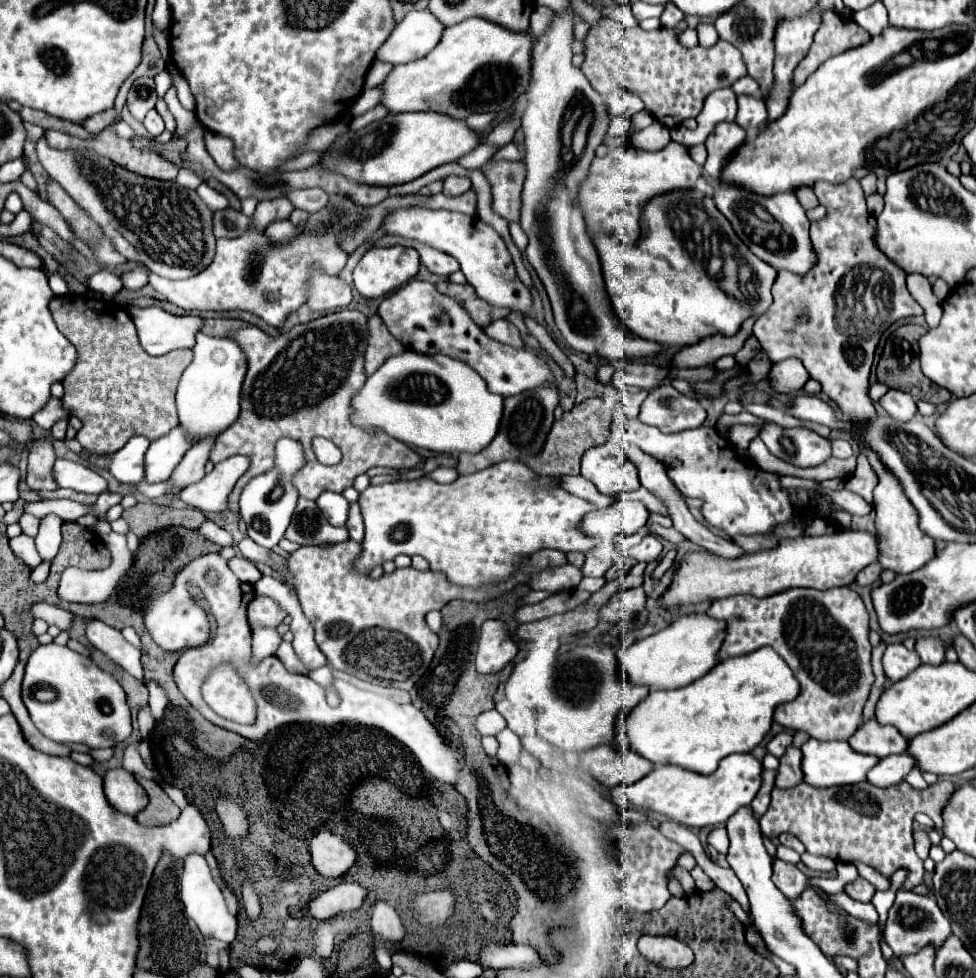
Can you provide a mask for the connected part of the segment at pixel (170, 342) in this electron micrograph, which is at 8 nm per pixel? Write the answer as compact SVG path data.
M129 308L137 326L137 336L145 352L163 356L175 348L193 348L195 334L201 330L199 316L173 316L161 308Z

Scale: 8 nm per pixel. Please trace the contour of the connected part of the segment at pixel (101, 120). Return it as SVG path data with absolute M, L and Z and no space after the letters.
M105 110L105 112L99 112L99 114L95 114L95 116L89 116L87 120L81 122L81 126L83 126L87 132L97 134L97 132L101 132L101 130L113 120L113 116L115 116L113 110Z

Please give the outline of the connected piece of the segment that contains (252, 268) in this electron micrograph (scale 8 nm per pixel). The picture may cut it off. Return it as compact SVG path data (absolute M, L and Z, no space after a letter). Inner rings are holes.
M333 194L323 210L315 212L305 226L297 226L299 236L285 246L269 246L263 232L257 234L249 230L243 238L217 240L215 260L201 274L187 280L167 280L149 274L149 284L183 310L247 310L267 324L283 328L289 314L307 302L309 276L315 266L331 276L337 276L343 270L347 254L333 242L333 238L337 238L341 226L349 226L349 222L357 218L357 212L357 204Z

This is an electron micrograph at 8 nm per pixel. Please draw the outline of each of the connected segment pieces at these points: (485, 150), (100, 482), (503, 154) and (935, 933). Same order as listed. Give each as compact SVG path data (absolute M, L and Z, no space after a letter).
M485 142L480 143L473 151L459 159L458 163L466 169L479 169L497 152Z
M57 458L55 466L53 466L53 474L57 478L59 488L73 488L77 492L97 494L97 496L109 490L107 480L97 470L93 470L81 462Z
M507 144L497 152L497 158L501 160L521 160L521 148L517 144Z
M909 892L905 896L895 898L895 904L891 906L885 928L883 928L883 938L889 944L889 948L895 952L895 956L913 954L929 942L939 946L941 940L945 940L949 934L951 934L949 920L941 914L935 898L921 898L917 894L909 896Z

